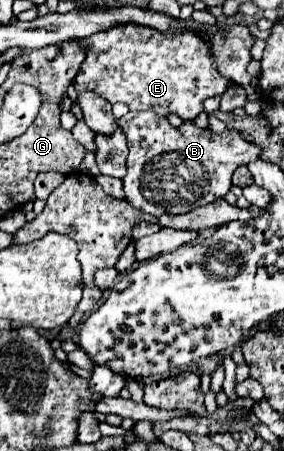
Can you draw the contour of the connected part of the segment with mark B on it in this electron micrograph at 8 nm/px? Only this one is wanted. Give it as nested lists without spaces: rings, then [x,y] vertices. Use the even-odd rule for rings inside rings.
[[[130,111],[118,121],[118,125],[122,125],[130,149],[126,159],[128,175],[124,177],[126,201],[136,209],[150,213],[154,217],[166,213],[182,215],[224,197],[230,191],[232,185],[230,177],[234,169],[240,165],[248,165],[248,161],[254,161],[256,157],[262,155],[262,147],[254,143],[246,143],[238,131],[224,131],[218,135],[212,129],[196,127],[192,121],[184,121],[180,127],[172,127],[166,117],[158,117],[152,111]]]

